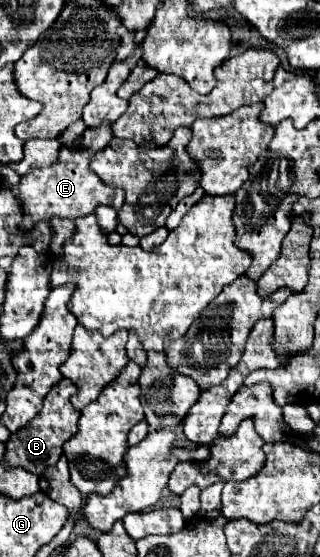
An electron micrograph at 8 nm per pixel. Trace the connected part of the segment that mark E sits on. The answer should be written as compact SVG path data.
M102 121L98 127L88 127L84 135L76 143L68 143L60 147L58 161L46 169L36 169L20 179L18 197L24 205L24 221L20 223L22 229L32 229L32 225L40 221L48 221L50 217L62 219L78 219L82 215L92 213L100 205L108 205L116 211L124 205L124 191L116 187L108 187L94 171L90 169L90 161L94 153L104 149L112 139L112 123Z

